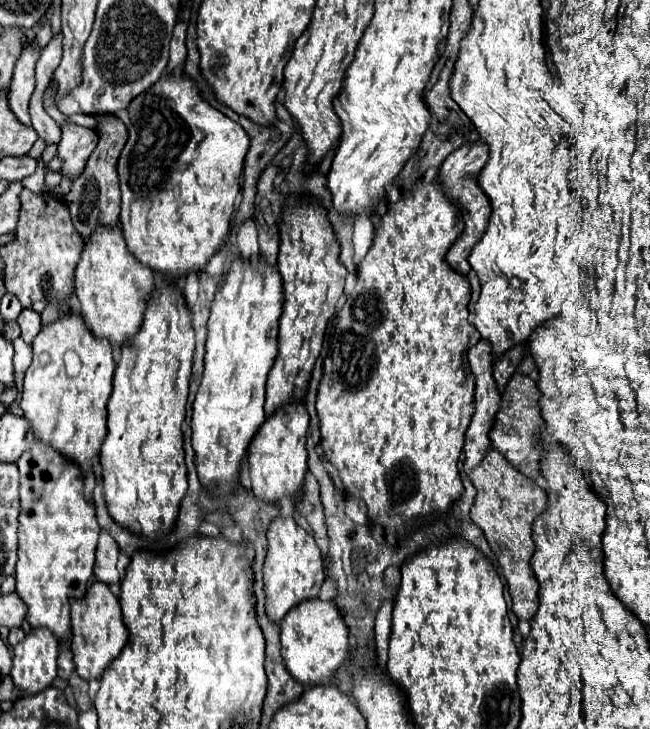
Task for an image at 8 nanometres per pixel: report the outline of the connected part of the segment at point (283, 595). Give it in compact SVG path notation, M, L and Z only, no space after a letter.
M275 518L267 530L267 540L269 548L263 562L265 610L267 618L279 624L293 606L319 596L319 588L325 582L325 572L315 538L305 528L301 528L295 518Z

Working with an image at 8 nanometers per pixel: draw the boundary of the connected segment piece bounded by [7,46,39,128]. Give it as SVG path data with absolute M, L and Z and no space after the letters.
M25 46L23 54L17 62L11 86L9 86L9 108L17 116L17 120L23 126L31 126L31 116L29 116L29 98L35 90L35 62L39 58L39 48Z

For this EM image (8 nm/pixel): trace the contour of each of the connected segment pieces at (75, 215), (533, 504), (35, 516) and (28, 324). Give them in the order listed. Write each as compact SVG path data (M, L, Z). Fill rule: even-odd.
M109 114L105 116L105 120L101 120L97 132L99 132L97 148L89 156L87 166L81 172L81 176L73 182L71 192L65 196L73 226L85 240L91 238L97 226L117 226L119 224L121 192L119 192L119 178L117 178L117 160L119 160L123 146L127 144L127 128L117 116Z
M487 448L481 464L469 472L469 480L477 490L475 502L471 506L471 520L483 530L485 540L497 556L513 600L513 612L521 620L531 620L539 604L539 584L529 566L529 560L535 552L531 524L547 508L547 492L537 486L529 476L521 474L515 466L511 466L495 448Z
M33 442L25 454L17 460L19 472L21 472L21 516L19 516L19 550L17 550L17 594L27 604L27 622L31 628L47 628L55 634L59 642L59 678L69 680L69 676L75 672L73 664L73 650L67 646L71 636L71 620L69 620L69 608L71 598L83 598L89 586L89 578L93 576L93 564L95 564L95 548L99 538L99 524L95 520L95 506L85 502L83 496L83 478L75 464L69 464L69 460L61 460L53 448L41 448L41 444Z
M23 308L21 316L17 318L17 324L21 326L21 338L27 342L27 344L33 344L35 336L39 334L41 330L41 316L29 308Z

